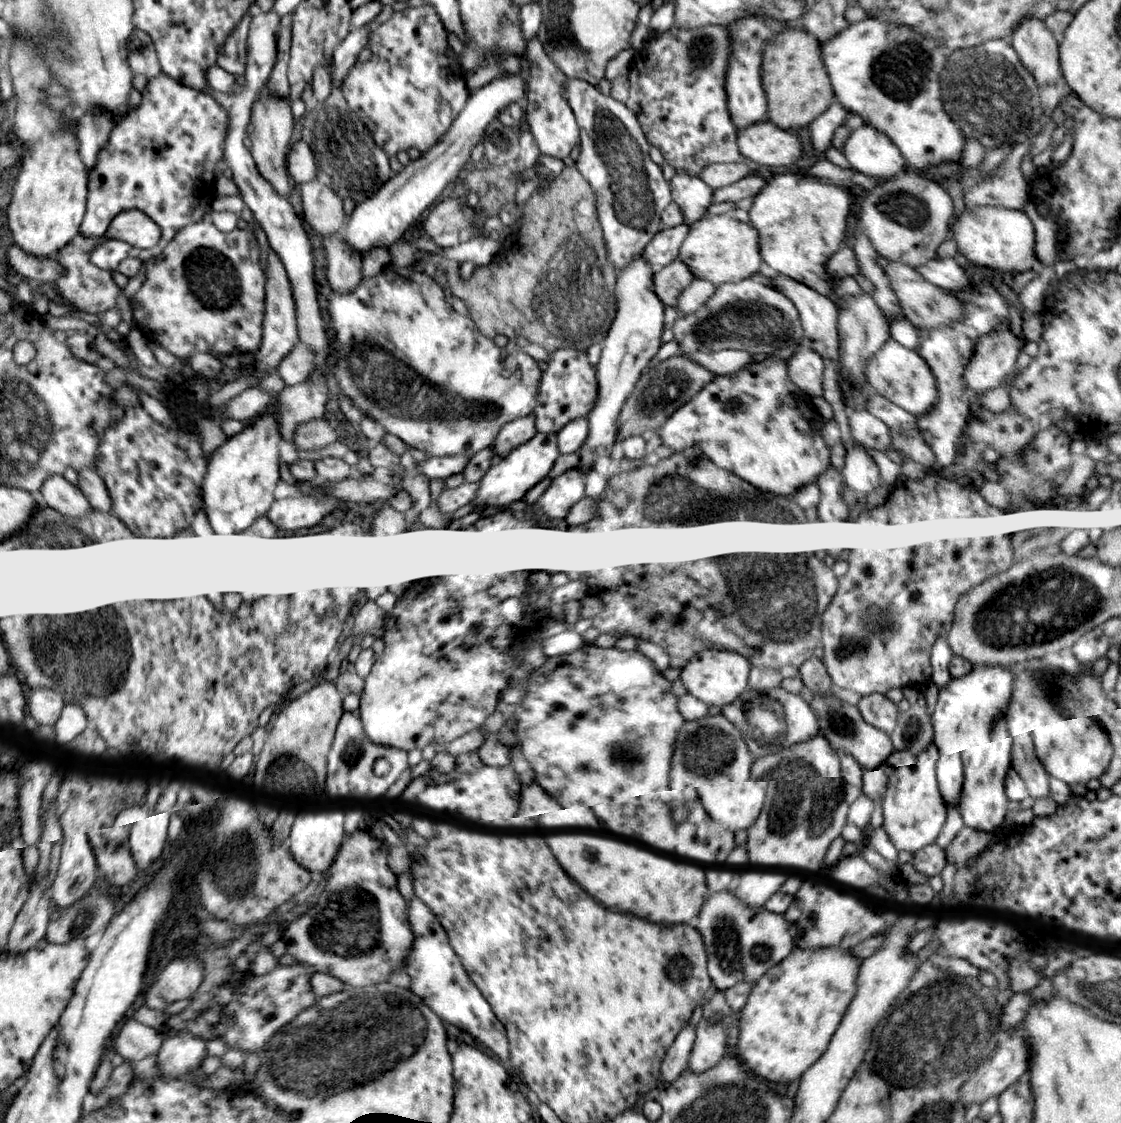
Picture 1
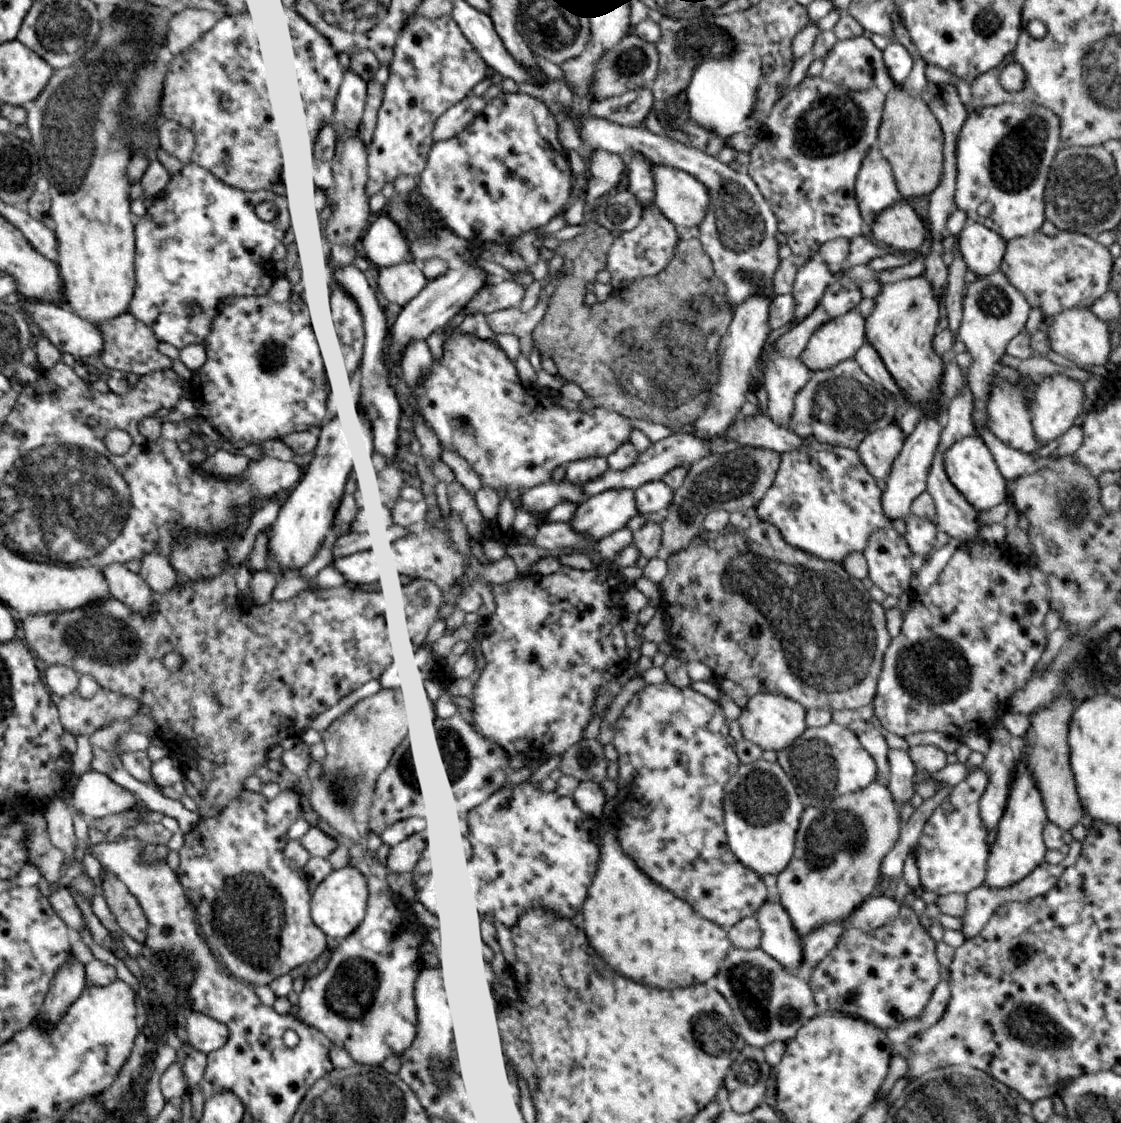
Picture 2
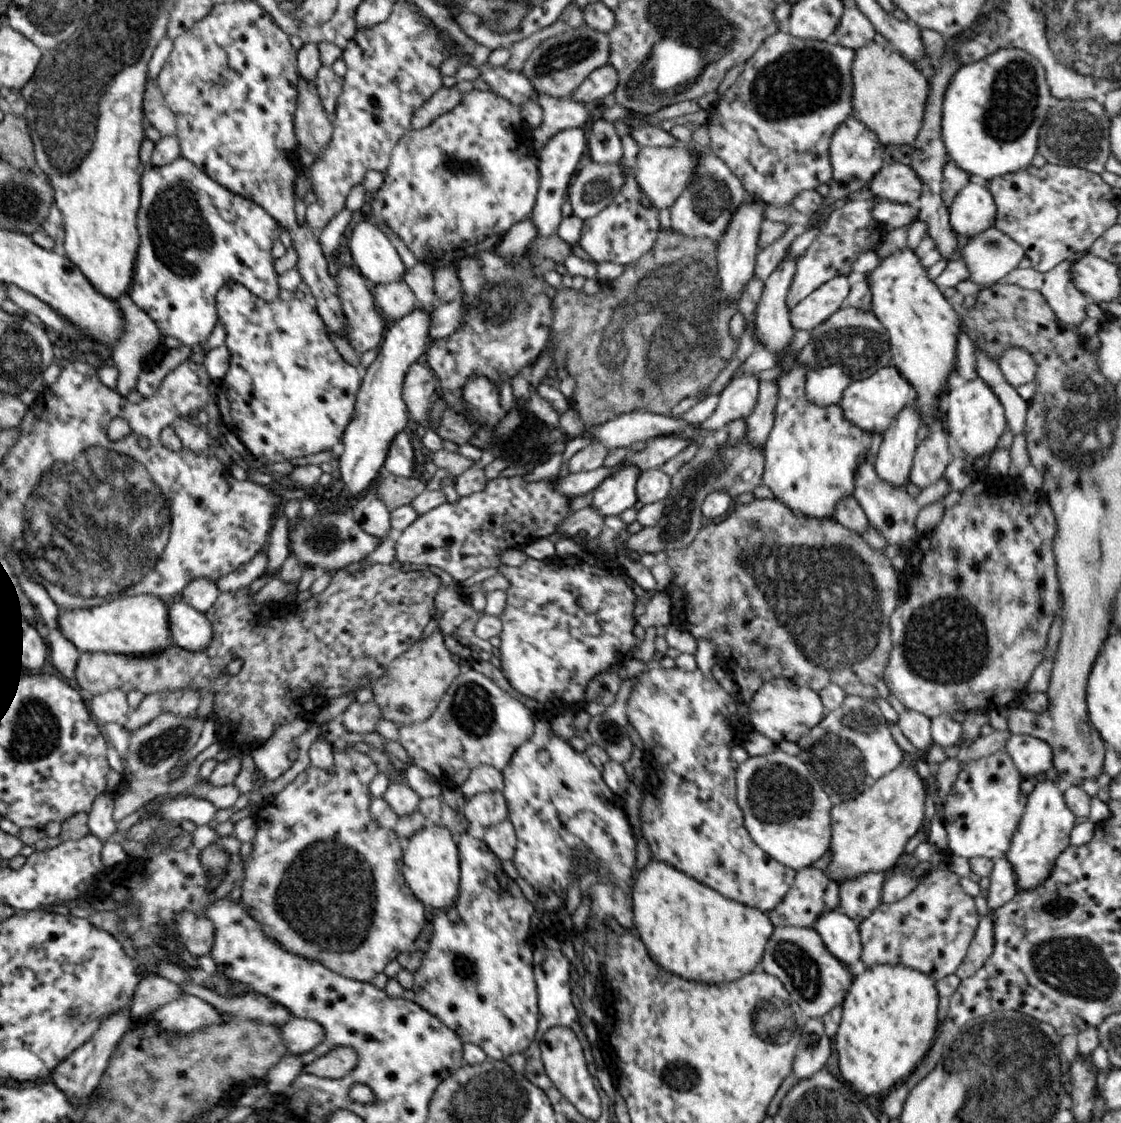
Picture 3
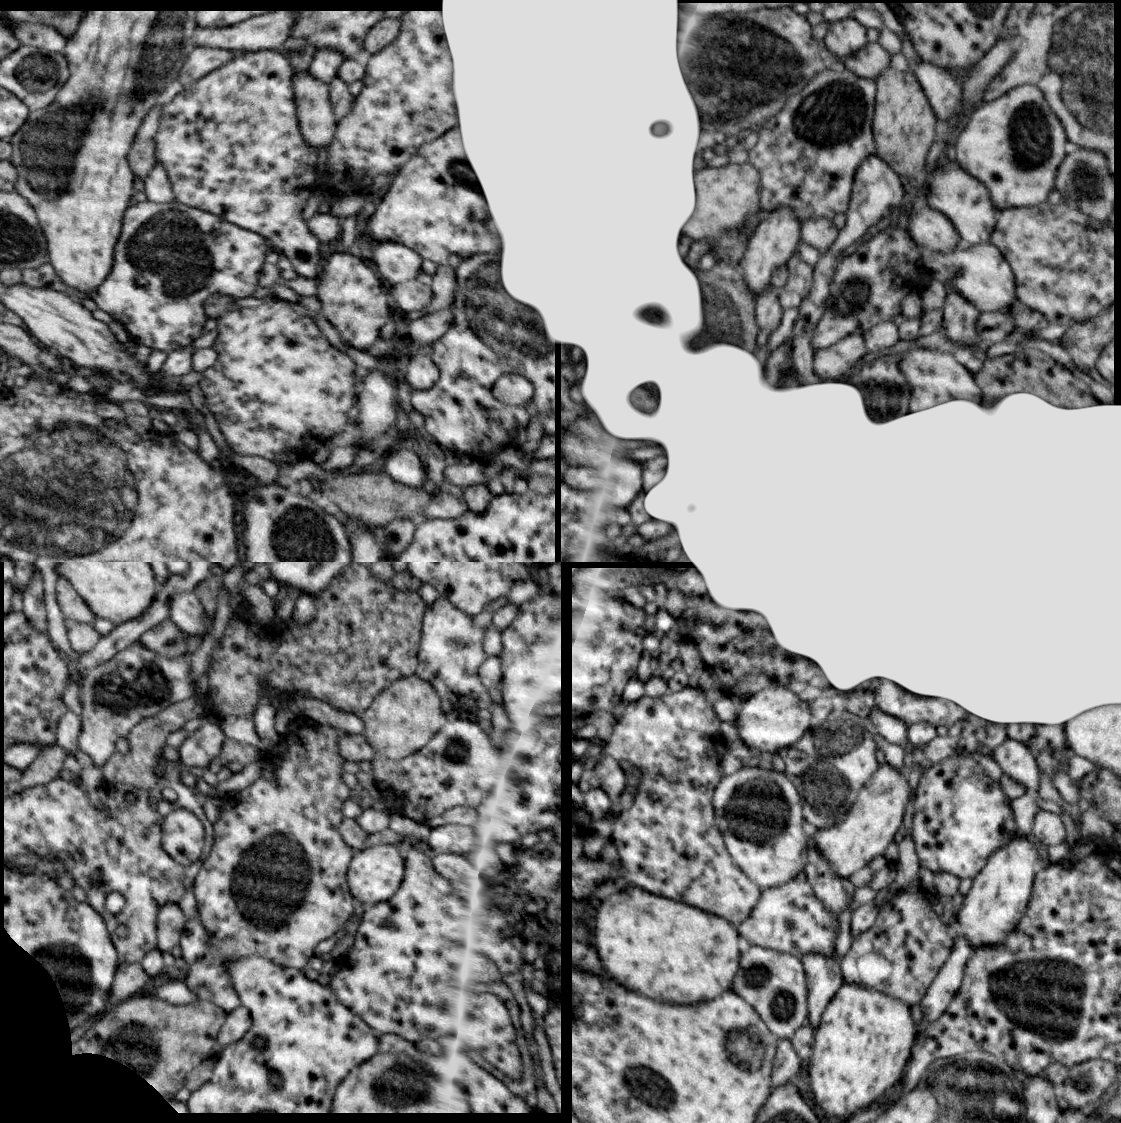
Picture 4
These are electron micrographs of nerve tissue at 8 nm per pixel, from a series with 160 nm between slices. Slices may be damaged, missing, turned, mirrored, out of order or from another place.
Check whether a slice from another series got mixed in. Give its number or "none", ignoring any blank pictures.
none

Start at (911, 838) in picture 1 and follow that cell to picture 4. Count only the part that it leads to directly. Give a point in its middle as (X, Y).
(961, 818)

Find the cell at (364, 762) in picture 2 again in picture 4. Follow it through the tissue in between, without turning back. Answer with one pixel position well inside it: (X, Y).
(408, 715)

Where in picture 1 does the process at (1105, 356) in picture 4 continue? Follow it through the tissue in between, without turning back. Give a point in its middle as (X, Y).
(1003, 240)

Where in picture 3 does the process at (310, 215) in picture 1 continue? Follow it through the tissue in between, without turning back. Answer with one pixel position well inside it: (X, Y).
(396, 301)

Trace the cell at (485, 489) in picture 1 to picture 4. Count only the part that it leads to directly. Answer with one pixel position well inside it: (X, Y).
(618, 483)

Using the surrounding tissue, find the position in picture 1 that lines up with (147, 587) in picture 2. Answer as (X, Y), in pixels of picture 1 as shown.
(107, 519)

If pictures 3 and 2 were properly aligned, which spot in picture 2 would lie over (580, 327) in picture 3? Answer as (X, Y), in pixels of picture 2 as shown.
(601, 330)

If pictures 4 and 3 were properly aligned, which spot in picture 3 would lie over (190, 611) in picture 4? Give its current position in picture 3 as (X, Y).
(218, 645)

